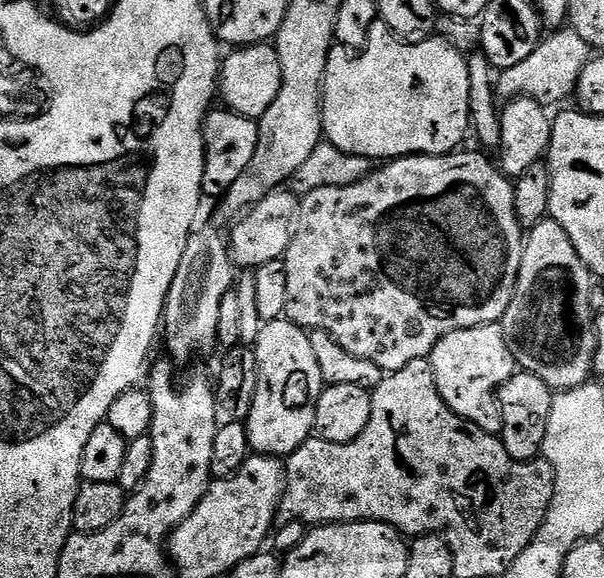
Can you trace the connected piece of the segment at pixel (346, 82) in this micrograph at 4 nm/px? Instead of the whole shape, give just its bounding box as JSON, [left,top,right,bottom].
[321,28,471,160]

